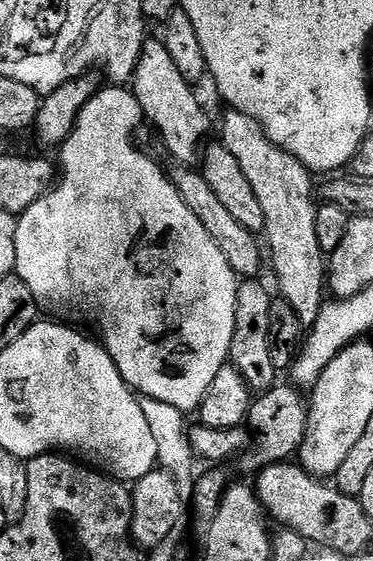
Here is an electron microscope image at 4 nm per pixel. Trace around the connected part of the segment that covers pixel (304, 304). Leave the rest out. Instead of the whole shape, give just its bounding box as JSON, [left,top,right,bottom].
[219,109,325,327]

